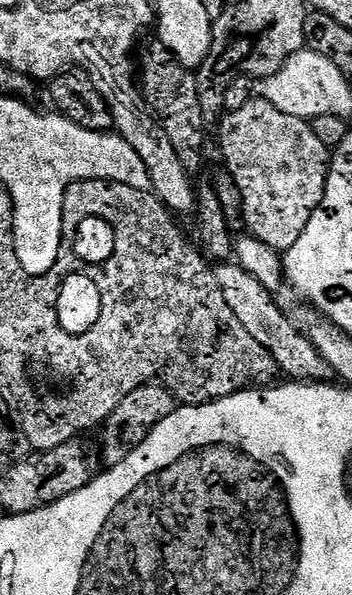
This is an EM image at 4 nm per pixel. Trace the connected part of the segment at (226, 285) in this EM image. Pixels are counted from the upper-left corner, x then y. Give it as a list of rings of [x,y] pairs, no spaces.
[[[228,263],[217,264],[214,269],[216,282],[222,291],[222,299],[226,299],[230,311],[234,311],[238,323],[242,323],[244,330],[254,339],[258,339],[258,343],[262,343],[266,351],[270,351],[279,372],[283,376],[285,373],[288,376],[285,378],[296,383],[331,382],[334,374],[330,363],[326,363],[326,359],[318,355],[314,345],[297,329],[294,323],[292,326],[291,321],[276,306],[277,298],[268,293],[266,287],[258,283],[258,279],[254,279],[245,269],[240,268],[239,264],[224,264]]]

